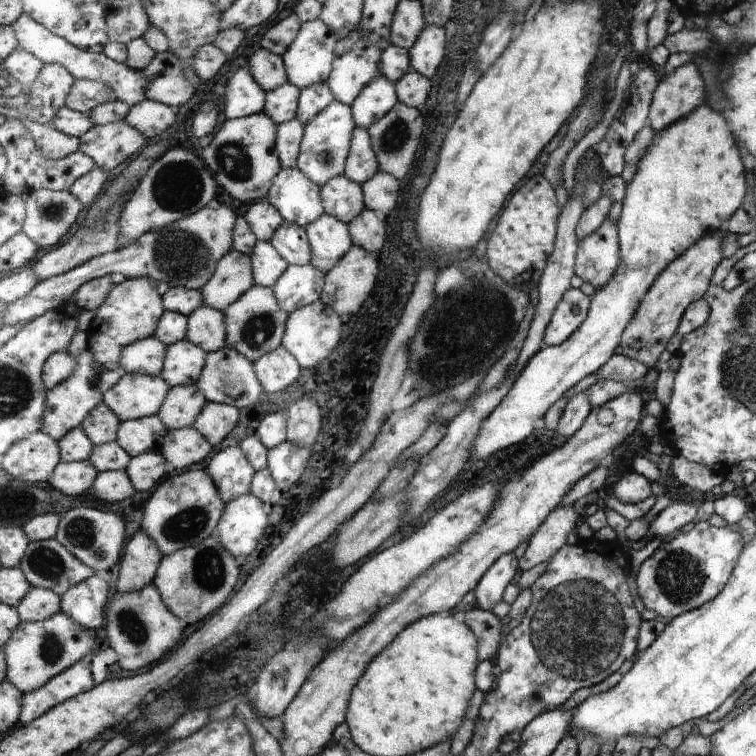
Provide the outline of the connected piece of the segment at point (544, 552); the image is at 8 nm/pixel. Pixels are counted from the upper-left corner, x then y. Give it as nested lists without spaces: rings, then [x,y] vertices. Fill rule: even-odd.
[[[558,505],[537,533],[529,538],[524,554],[519,559],[519,566],[523,571],[548,561],[553,554],[567,544],[568,534],[572,530],[577,530],[578,513],[573,505]]]

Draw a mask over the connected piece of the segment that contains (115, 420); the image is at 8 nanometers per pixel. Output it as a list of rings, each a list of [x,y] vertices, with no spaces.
[[[104,402],[85,420],[83,427],[95,445],[103,445],[118,440],[122,423],[121,418]]]

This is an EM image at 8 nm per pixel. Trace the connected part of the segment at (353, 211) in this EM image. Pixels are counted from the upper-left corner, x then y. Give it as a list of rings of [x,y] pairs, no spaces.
[[[345,174],[338,175],[322,185],[322,202],[327,215],[349,224],[365,210],[364,187]]]

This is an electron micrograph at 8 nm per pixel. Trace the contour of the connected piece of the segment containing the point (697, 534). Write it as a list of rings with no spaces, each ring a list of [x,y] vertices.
[[[708,521],[695,522],[690,531],[663,542],[642,562],[635,574],[637,596],[646,609],[668,620],[697,609],[722,593],[745,545],[742,536],[728,527],[718,528]]]

